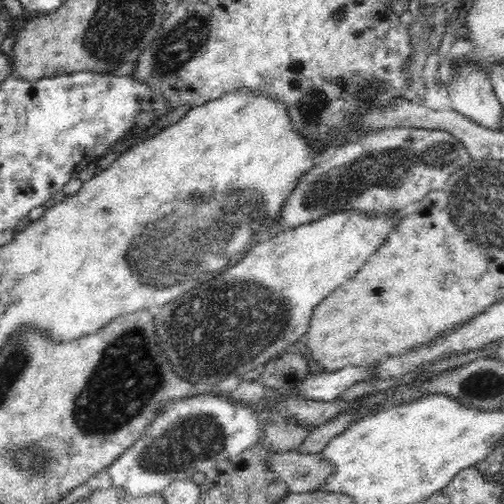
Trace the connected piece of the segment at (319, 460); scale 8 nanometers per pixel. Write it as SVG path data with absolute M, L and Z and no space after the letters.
M297 450L276 452L268 456L270 470L278 474L278 480L287 484L290 492L316 491L334 472L330 461L319 453L300 454Z

